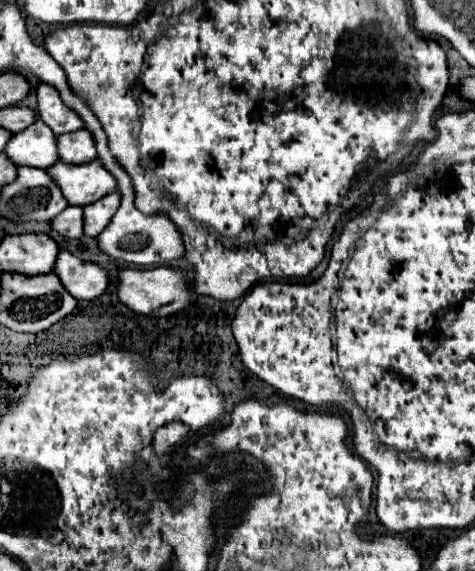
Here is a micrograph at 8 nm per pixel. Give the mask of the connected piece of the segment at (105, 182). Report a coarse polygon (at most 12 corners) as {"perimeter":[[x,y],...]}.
{"perimeter":[[98,160],[56,162],[48,174],[68,204],[86,206],[116,190]]}

